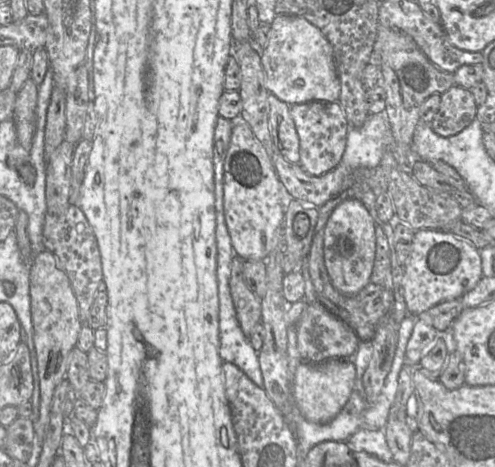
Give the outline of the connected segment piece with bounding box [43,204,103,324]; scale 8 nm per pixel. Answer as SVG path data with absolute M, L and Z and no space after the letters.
M72 204L62 215L47 213L43 227L43 245L45 250L54 254L66 273L78 302L79 318L85 324L99 284L103 281L103 274L97 239L83 211Z

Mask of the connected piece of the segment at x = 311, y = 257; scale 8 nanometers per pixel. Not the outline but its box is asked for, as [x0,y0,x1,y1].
[306,231,394,342]

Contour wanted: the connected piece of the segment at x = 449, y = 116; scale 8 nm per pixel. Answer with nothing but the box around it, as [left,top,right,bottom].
[430,85,478,136]

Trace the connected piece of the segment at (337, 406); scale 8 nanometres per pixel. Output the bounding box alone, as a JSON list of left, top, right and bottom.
[293,359,356,424]

